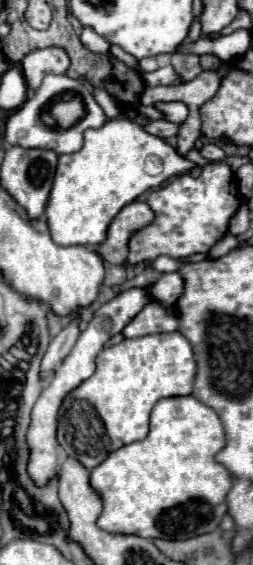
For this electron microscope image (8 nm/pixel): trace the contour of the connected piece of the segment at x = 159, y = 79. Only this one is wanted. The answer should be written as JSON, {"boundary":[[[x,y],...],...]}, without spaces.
{"boundary":[[[164,66],[158,68],[156,72],[150,74],[142,74],[146,86],[174,86],[174,84],[182,84],[182,76],[174,70],[174,66]]]}

